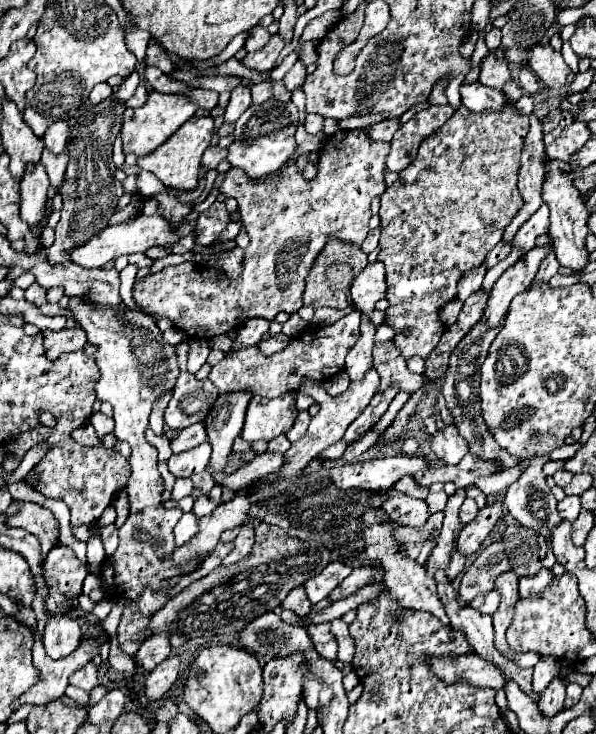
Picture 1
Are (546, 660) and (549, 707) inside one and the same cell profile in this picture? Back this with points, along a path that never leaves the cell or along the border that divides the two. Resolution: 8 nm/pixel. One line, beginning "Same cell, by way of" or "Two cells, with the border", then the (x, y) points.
Two cells, with the border (540, 694), (543, 693), (543, 691), (546, 689), (546, 686), (549, 685), (549, 683), (555, 677), (558, 677), (560, 675)

